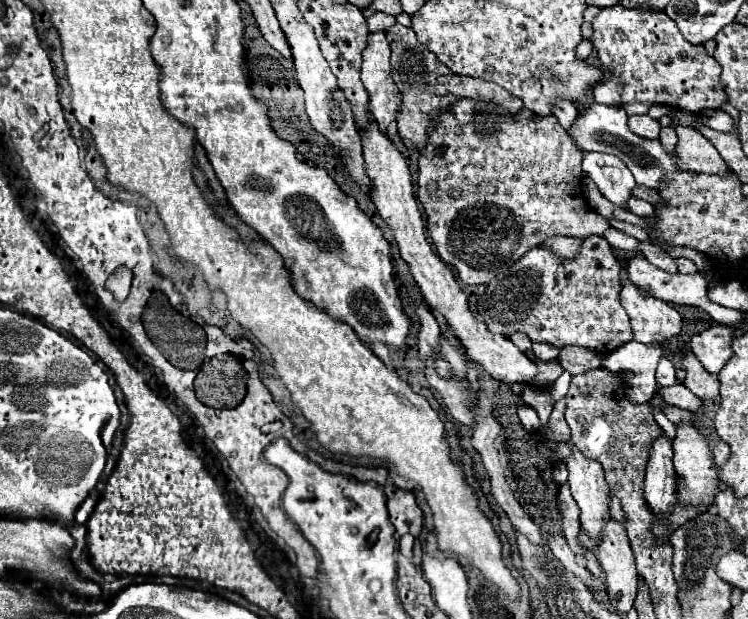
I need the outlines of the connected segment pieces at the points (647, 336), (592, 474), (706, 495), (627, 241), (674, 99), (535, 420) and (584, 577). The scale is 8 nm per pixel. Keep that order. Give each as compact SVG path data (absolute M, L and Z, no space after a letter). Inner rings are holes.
M621 263L621 267L621 303L631 319L633 339L639 343L665 343L671 337L675 337L683 327L683 319L675 311L675 307L671 307L665 301L657 301L649 295L643 295L627 279L625 263Z
M571 437L563 439L561 443L571 445L571 457L565 461L569 471L567 483L571 487L573 499L581 509L581 525L593 539L597 539L609 513L609 487L605 483L601 463L585 457L571 443Z
M677 423L677 433L673 439L673 463L675 463L675 471L679 475L679 485L677 485L677 497L679 497L679 505L693 505L693 507L709 507L715 499L715 495L723 489L721 481L719 481L719 467L713 463L711 457L711 449L709 443L705 439L703 433L699 433L691 423Z
M609 229L603 239L605 239L613 249L621 249L621 251L627 251L627 253L629 253L629 251L639 251L639 249L637 249L639 241L637 241L635 237L629 237L629 235L617 231L617 229Z
M605 7L593 19L593 49L601 61L605 77L593 87L593 97L605 105L649 101L699 115L705 109L721 109L727 101L721 83L721 65L707 55L705 47L685 43L677 25L663 13L647 13L639 7Z
M523 407L523 409L519 409L517 415L519 415L519 421L521 421L521 425L523 425L525 431L535 431L535 429L539 429L539 417L537 417L535 409Z
M549 533L549 539L547 539L547 541L549 541L547 545L551 547L553 555L565 565L565 569L571 571L571 573L575 573L585 585L589 585L591 579L593 579L593 575L591 575L585 567L577 565L577 561L575 561L575 553L569 549L565 537L561 537L561 535L557 535L557 533Z

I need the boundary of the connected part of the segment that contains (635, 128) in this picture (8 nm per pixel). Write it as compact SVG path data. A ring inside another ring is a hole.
M631 115L629 117L629 129L635 135L641 135L643 139L657 139L661 125L657 119L651 119L649 115Z

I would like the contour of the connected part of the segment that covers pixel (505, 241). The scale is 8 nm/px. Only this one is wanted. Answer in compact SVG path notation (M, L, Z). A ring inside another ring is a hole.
M461 99L439 119L429 133L425 153L419 157L419 201L425 207L427 229L439 257L457 269L463 283L489 283L553 235L589 237L603 235L609 229L607 219L593 213L585 195L581 195L583 153L553 115L541 121L513 121L499 105Z

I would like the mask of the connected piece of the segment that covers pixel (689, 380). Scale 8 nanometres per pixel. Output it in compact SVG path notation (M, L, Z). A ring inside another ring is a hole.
M687 349L683 357L683 369L685 369L685 379L683 385L697 395L699 399L715 399L719 397L719 379L717 375L711 375L703 369L703 365L695 359L695 355Z

